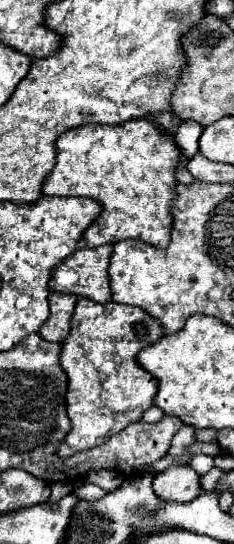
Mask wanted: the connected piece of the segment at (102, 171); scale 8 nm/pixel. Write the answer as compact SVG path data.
M136 118L122 124L86 124L68 130L58 138L56 166L44 182L48 196L88 196L104 206L104 214L84 232L84 244L102 246L116 244L126 238L144 240L156 248L166 248L170 242L170 228L174 224L172 204L176 200L176 168L184 162L174 134L162 130L150 118Z

